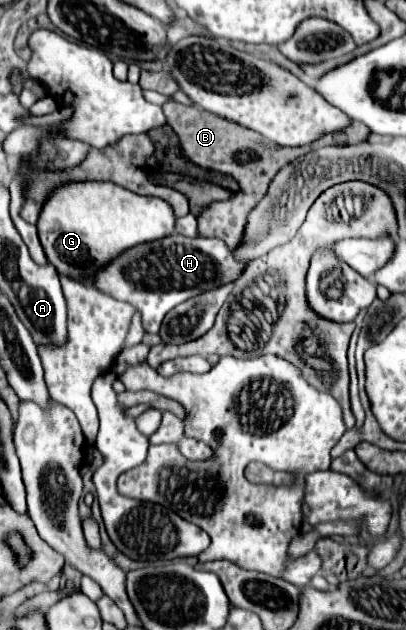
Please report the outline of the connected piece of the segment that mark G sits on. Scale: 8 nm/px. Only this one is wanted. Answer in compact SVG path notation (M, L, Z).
M79 182L57 188L51 194L39 216L37 230L47 260L59 274L91 284L95 274L125 250L171 236L175 222L177 216L171 204L161 198L139 196L113 182Z

